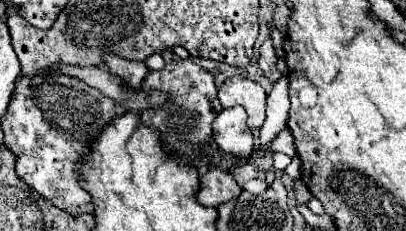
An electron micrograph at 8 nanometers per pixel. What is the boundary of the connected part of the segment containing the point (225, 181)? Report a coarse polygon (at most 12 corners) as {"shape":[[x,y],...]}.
{"shape":[[208,169],[198,203],[218,207],[240,195],[230,173]]}

